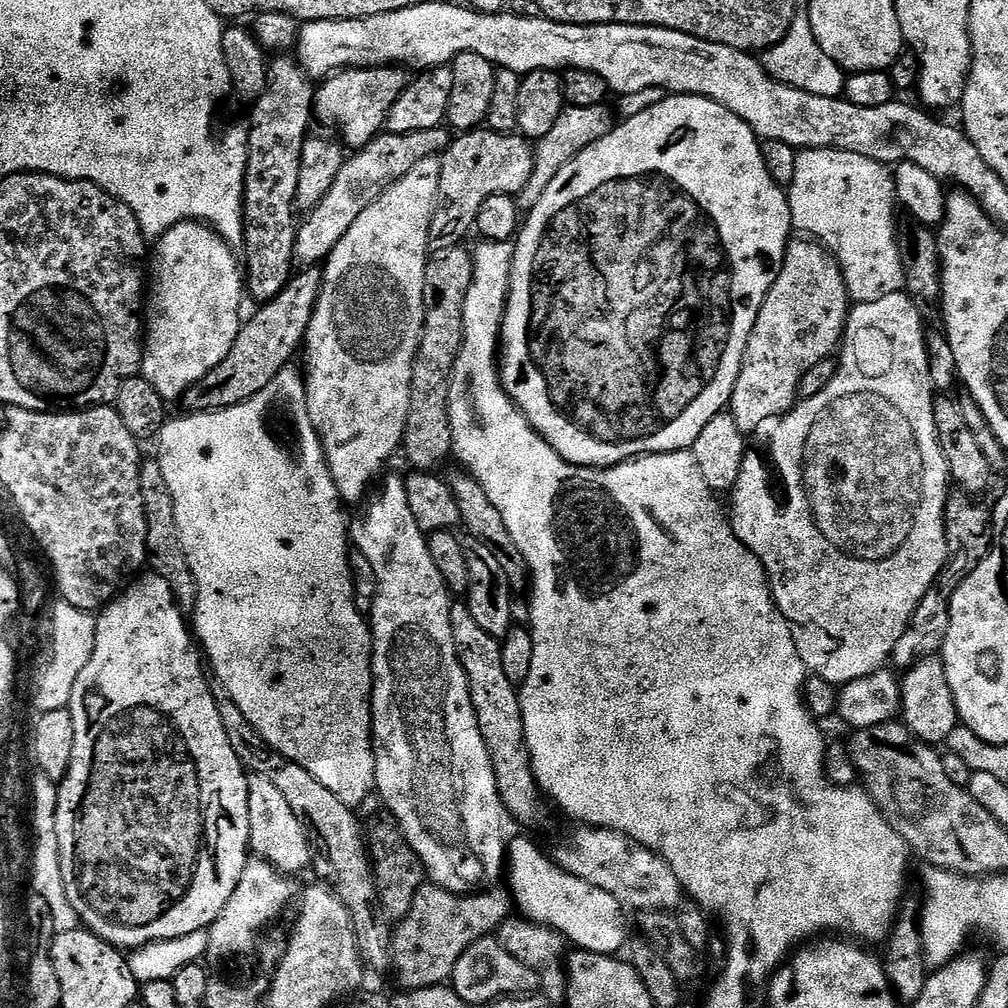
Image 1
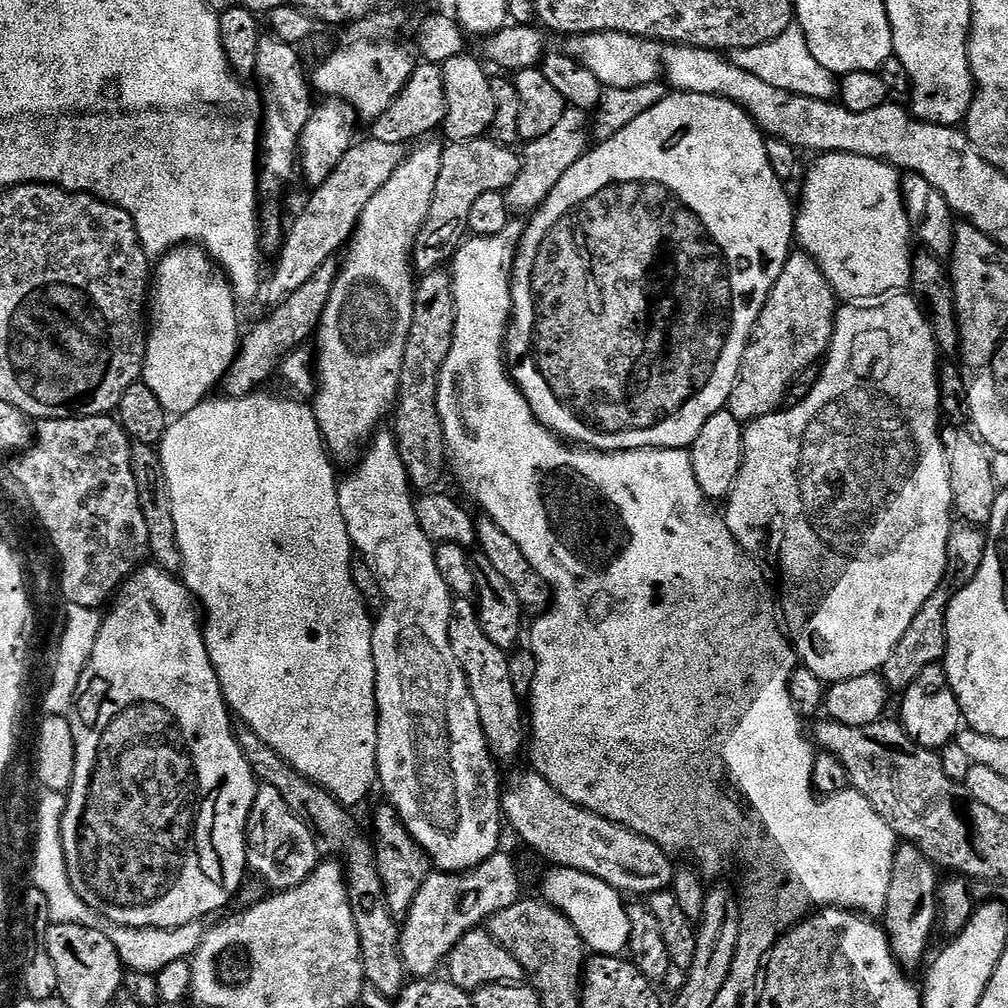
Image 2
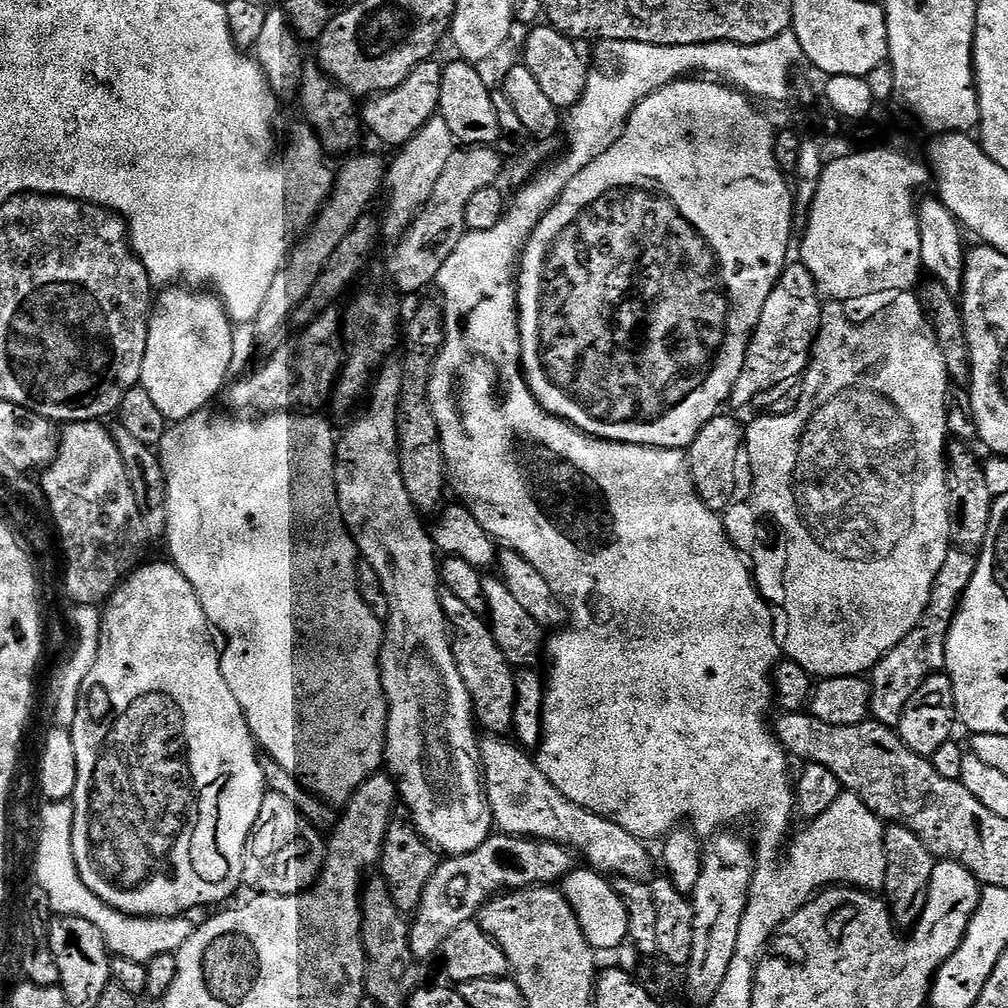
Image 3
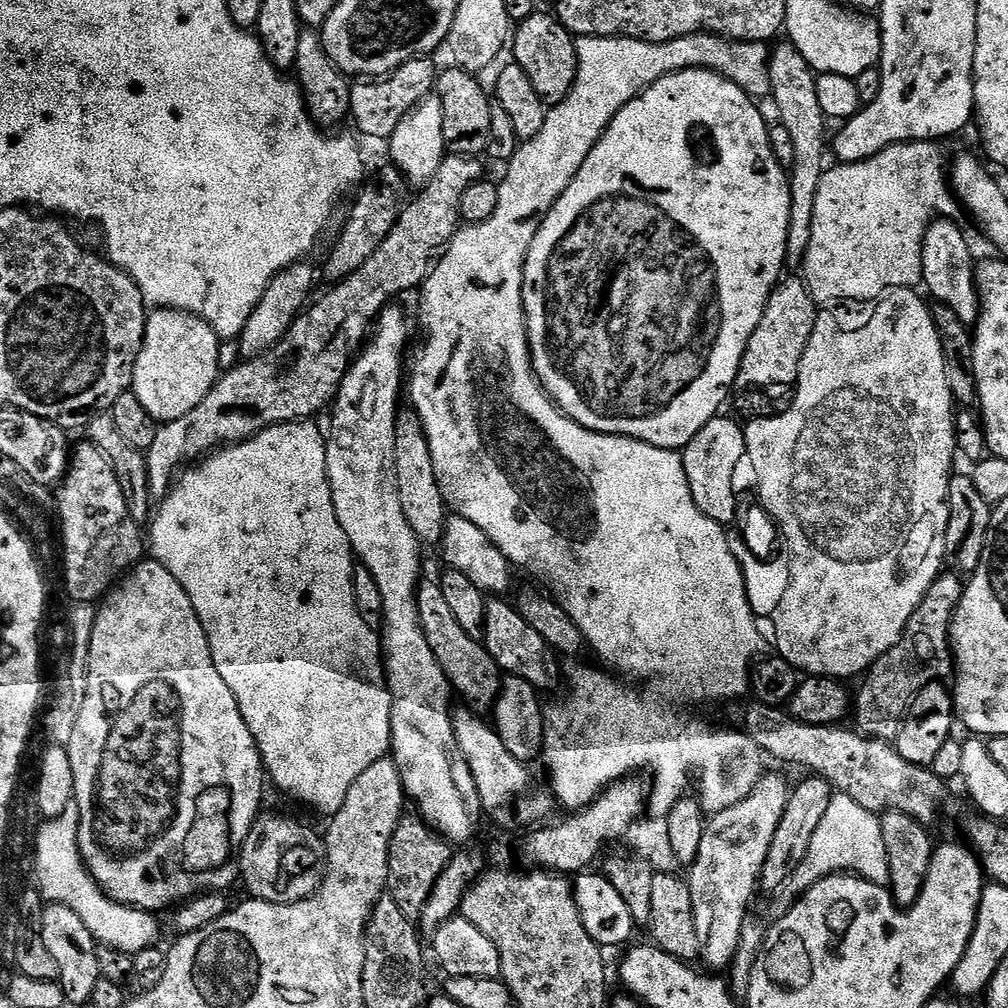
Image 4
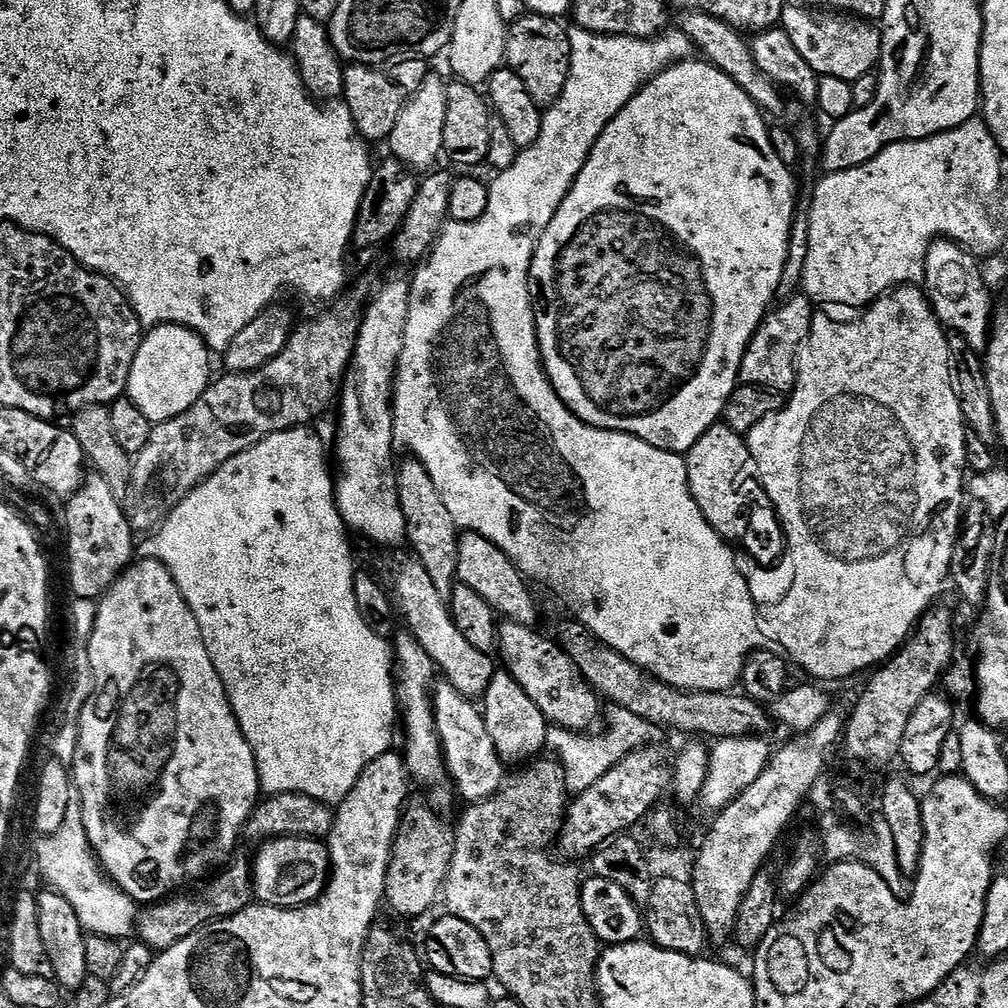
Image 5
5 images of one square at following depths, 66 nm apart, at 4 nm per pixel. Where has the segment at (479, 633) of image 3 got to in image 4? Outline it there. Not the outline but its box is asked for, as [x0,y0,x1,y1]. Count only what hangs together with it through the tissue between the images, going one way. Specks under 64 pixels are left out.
[416,583,502,714]

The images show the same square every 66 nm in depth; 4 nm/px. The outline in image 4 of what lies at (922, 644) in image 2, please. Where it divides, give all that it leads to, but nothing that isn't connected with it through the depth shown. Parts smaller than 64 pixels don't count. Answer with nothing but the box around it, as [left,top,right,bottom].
[854,571,965,741]

